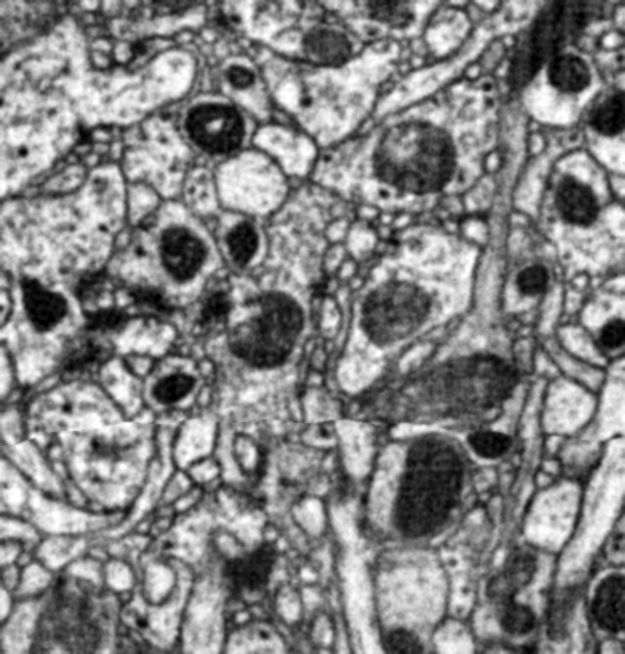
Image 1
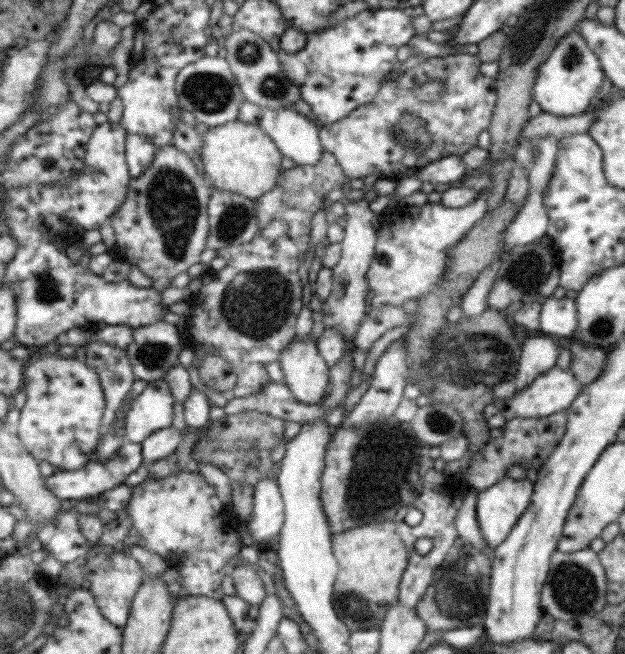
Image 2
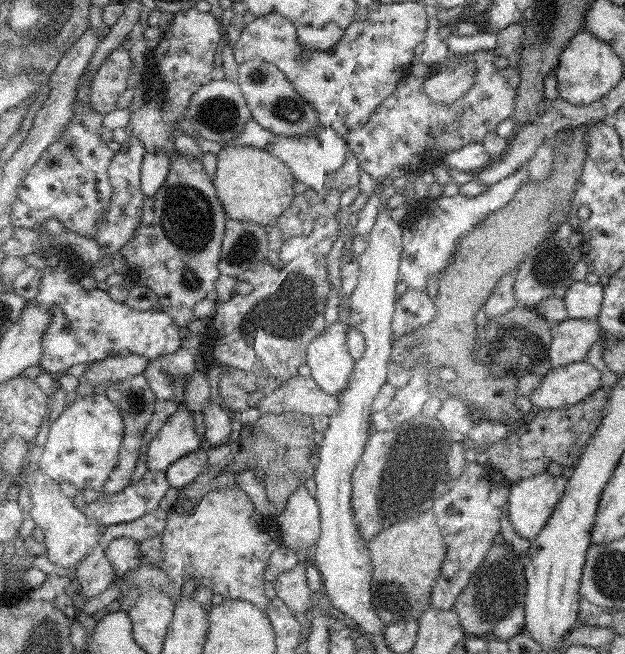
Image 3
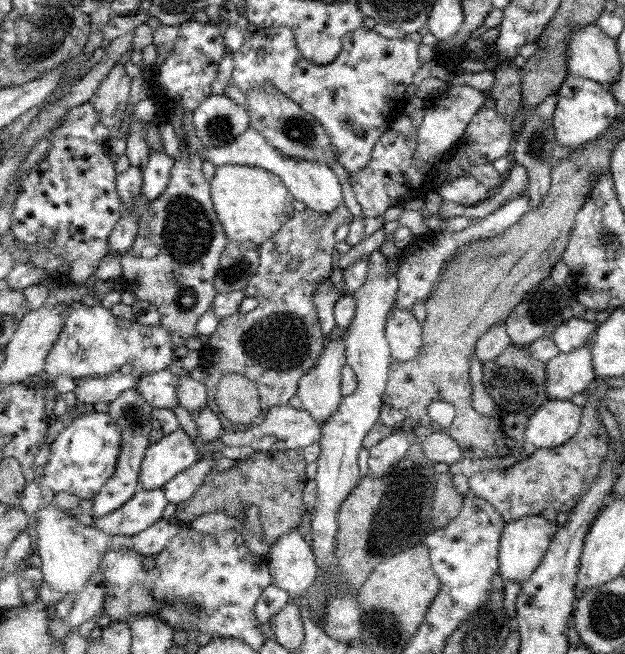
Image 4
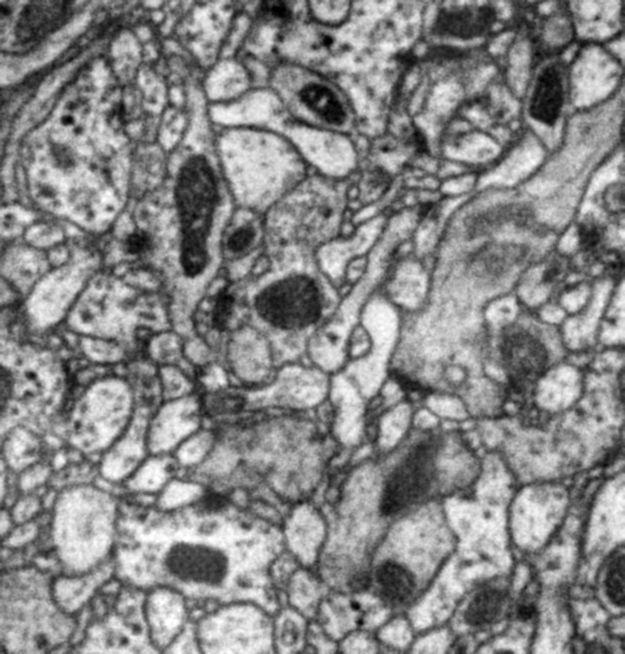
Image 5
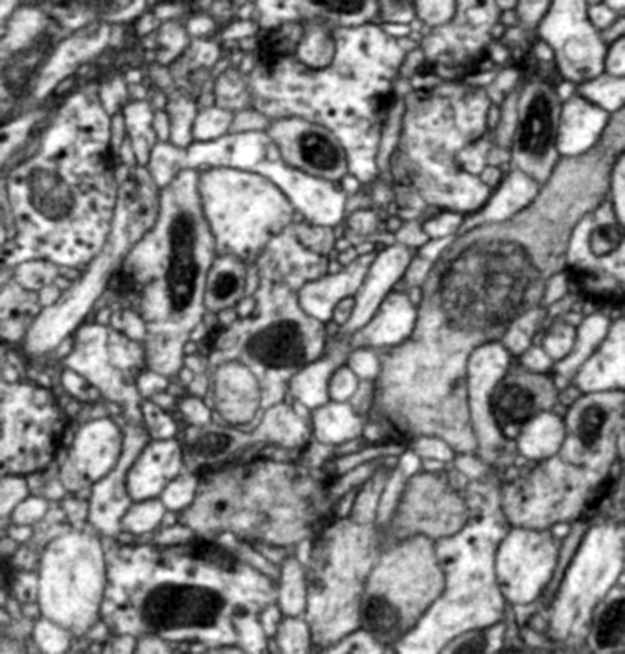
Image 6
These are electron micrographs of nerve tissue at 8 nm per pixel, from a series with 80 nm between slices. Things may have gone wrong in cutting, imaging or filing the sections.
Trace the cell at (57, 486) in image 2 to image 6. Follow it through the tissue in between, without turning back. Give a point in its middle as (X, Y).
(144, 516)

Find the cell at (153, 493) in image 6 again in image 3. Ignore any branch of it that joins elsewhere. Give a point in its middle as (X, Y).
(178, 439)

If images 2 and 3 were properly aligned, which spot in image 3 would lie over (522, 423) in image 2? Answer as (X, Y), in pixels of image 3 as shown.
(554, 411)

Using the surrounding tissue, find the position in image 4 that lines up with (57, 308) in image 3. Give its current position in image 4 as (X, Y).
(57, 320)

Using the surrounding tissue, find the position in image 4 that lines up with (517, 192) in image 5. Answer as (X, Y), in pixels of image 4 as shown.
(505, 233)

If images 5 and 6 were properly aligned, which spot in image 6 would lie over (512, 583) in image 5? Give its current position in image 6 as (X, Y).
(499, 624)

